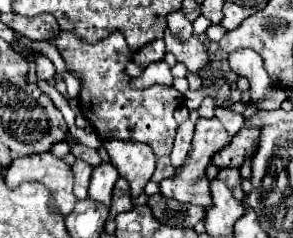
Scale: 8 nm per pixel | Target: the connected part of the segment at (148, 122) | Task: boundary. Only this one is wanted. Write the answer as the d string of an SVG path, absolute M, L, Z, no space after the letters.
M62 31L52 43L62 53L68 69L76 71L82 81L80 111L92 123L96 135L102 139L130 139L150 145L156 155L156 171L152 175L152 181L160 183L162 179L172 177L174 167L170 163L170 149L176 133L174 111L184 105L184 95L174 87L164 85L154 85L142 91L132 89L130 77L124 73L124 67L132 55L122 33L112 33L108 39L90 45L74 37L74 33Z

